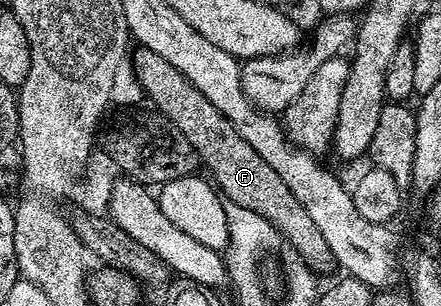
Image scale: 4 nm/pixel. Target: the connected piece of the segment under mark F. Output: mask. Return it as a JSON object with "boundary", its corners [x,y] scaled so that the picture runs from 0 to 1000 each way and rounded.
{"boundary":[[[313,154],[306,163],[299,209],[320,301],[331,301],[342,337],[367,366],[361,373],[388,395],[408,441],[435,467],[451,529],[460,542],[467,536],[465,562],[481,582],[494,631],[510,654],[558,676],[612,722],[660,804],[678,820],[689,817],[696,863],[721,899],[755,882],[757,837],[744,794],[735,794],[735,768],[717,755],[717,729],[698,716],[698,690],[689,690],[671,637],[653,624],[653,598],[644,598],[644,585],[635,585],[635,572],[626,572],[626,559],[617,559],[617,546],[608,546],[608,533],[599,533],[599,520],[571,493],[571,477],[549,451],[544,428],[535,428],[535,415],[526,415],[526,402],[517,402],[517,389],[508,389],[508,376],[499,376],[499,363],[490,363],[490,350],[481,350],[481,337],[454,310],[447,284],[417,258],[417,245],[408,245],[390,206],[381,206],[381,193],[363,193],[363,180],[342,160]]]}

